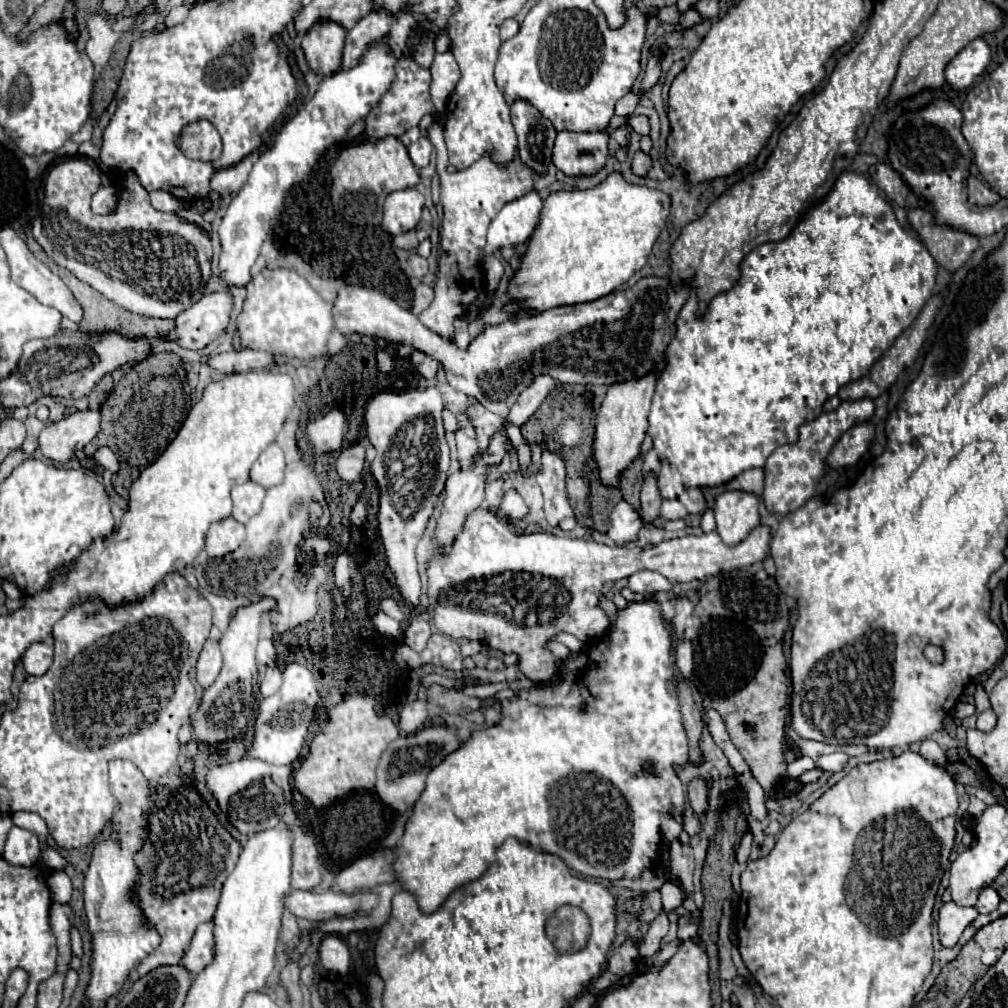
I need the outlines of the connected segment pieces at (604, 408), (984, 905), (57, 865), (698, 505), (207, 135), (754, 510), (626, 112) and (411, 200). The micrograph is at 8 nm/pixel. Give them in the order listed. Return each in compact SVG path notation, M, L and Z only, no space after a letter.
M649 372L643 378L633 378L625 382L611 384L607 388L605 400L597 412L597 432L595 432L595 460L599 464L599 476L603 484L617 486L619 476L629 464L641 454L641 442L647 432L647 414L651 408L651 398L655 390L657 372Z
M987 886L979 892L979 898L977 898L977 904L975 908L981 912L981 914L989 914L991 910L995 910L995 906L999 906L999 894L995 892L993 886Z
M45 846L45 850L41 852L41 858L47 862L47 868L49 870L65 870L65 860L63 856L59 854L57 848L51 848L51 846Z
M687 488L681 496L679 496L679 502L687 508L689 514L699 514L705 510L705 500L703 500L703 494L699 488Z
M207 120L191 122L183 128L179 150L193 160L217 160L221 156L221 136Z
M741 490L723 492L713 506L717 532L727 546L735 546L759 526L759 498Z
M630 92L619 100L615 106L615 115L629 117L633 115L637 105L640 102L640 93Z
M415 188L391 192L385 200L383 228L393 236L413 230L419 224L423 204L425 204L425 198Z

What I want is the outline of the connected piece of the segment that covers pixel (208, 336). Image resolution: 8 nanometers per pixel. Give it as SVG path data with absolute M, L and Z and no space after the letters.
M229 290L205 294L195 306L179 314L175 330L167 336L167 340L177 340L189 350L201 350L227 328L231 310L233 296Z

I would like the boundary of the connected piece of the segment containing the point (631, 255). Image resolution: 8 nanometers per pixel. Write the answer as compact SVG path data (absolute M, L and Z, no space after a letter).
M611 172L601 184L589 190L551 192L543 204L539 224L535 226L535 232L529 240L521 268L509 282L509 296L517 304L509 304L505 310L511 314L515 308L523 308L527 302L531 302L531 306L539 306L539 312L545 312L555 306L591 302L615 292L647 264L651 248L667 222L669 208L669 194L641 184L629 184L619 172Z

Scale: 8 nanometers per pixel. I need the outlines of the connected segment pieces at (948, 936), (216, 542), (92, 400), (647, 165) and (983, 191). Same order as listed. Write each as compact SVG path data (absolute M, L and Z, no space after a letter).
M947 902L941 906L939 910L939 940L941 946L945 948L953 948L959 942L959 936L963 934L963 930L975 920L979 912L971 906L971 908L963 908L957 906L955 902Z
M225 518L215 522L207 532L207 544L205 552L215 558L229 554L241 546L245 540L245 526L239 524L235 518Z
M105 374L89 394L89 408L93 408L93 410L101 408L103 402L107 400L107 394L111 392L111 388L113 388L113 378L111 378L111 374Z
M637 150L635 156L633 156L633 162L631 162L631 168L637 176L645 176L649 170L651 170L651 156Z
M971 176L969 178L969 202L977 206L993 206L999 202L999 194L993 192L985 182Z

